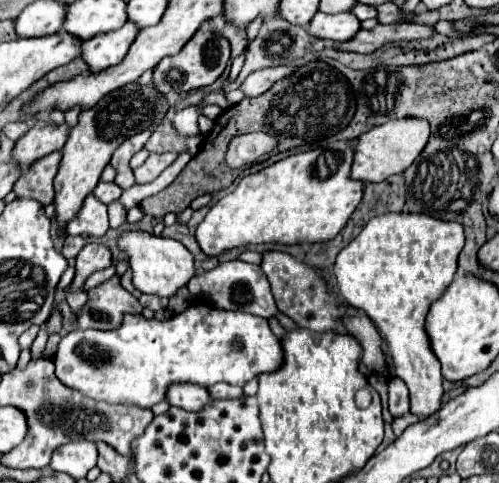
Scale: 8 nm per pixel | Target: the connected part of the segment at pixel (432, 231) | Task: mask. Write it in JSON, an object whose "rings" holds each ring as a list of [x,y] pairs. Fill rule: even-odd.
{"rings":[[[388,212],[372,218],[362,232],[342,248],[336,258],[334,274],[338,280],[338,292],[348,306],[362,310],[376,324],[382,336],[388,340],[388,348],[394,358],[394,374],[402,378],[410,390],[410,412],[418,418],[430,418],[442,408],[442,374],[434,352],[430,350],[428,336],[424,332],[424,320],[430,310],[430,304],[442,298],[450,282],[454,280],[458,254],[464,246],[464,230],[458,222],[442,222],[426,214],[406,214],[406,212]]]}

